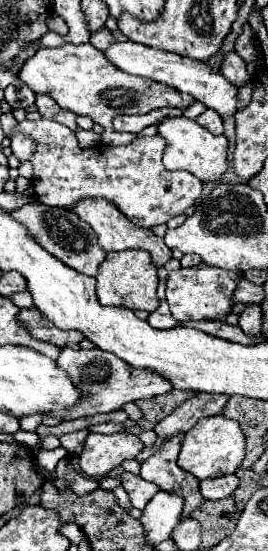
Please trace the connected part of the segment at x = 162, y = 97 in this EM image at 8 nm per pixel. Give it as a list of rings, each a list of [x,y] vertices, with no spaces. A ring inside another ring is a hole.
[[[64,43],[54,49],[38,49],[36,55],[24,63],[18,77],[34,93],[48,93],[62,109],[68,109],[76,115],[88,115],[104,129],[110,127],[112,119],[118,115],[146,115],[160,107],[186,109],[190,103],[194,103],[194,97],[178,93],[168,85],[120,71],[116,65],[110,65],[104,53],[90,43]]]

